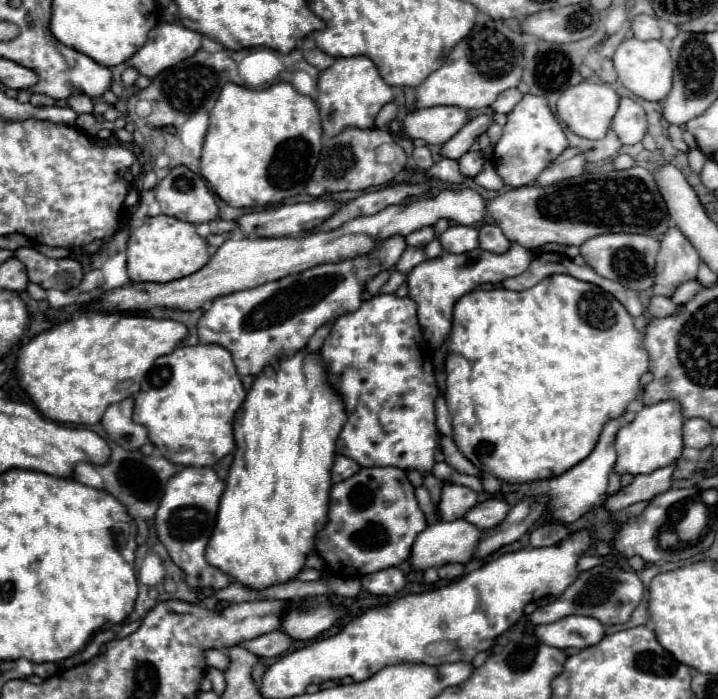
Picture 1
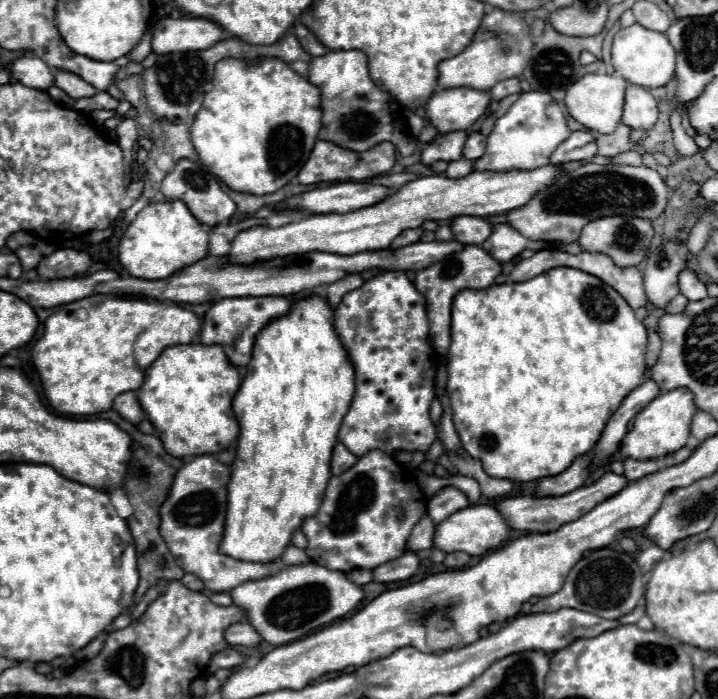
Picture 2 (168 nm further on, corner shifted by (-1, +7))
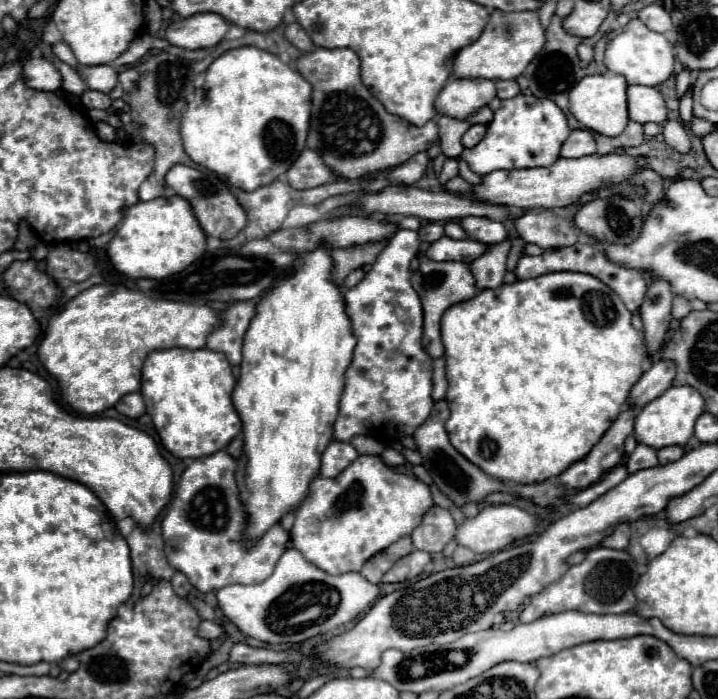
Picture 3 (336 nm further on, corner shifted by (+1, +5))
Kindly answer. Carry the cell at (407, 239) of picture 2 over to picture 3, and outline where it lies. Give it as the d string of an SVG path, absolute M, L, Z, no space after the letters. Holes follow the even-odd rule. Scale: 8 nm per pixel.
M398 230L386 244L386 248L380 252L380 256L376 258L372 270L350 290L346 290L344 294L344 300L346 300L346 314L352 322L352 334L356 336L358 344L354 348L354 358L352 358L352 364L350 368L346 370L346 388L344 388L344 394L342 394L342 400L340 400L340 414L334 422L334 438L340 440L340 442L350 442L354 436L362 434L362 436L372 436L372 438L378 438L380 442L396 442L396 440L402 440L404 436L414 436L414 430L418 430L418 426L422 426L422 422L426 422L426 418L430 416L430 410L434 408L434 402L430 398L432 394L432 358L426 354L426 350L422 348L422 304L418 302L418 294L414 294L414 288L410 284L410 260L418 254L420 250L420 238L418 238L418 232L414 230Z

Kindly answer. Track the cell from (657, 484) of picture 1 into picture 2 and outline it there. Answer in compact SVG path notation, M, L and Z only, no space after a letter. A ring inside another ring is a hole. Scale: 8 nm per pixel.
M606 472L602 478L598 478L592 484L586 484L574 492L562 494L562 496L510 496L510 498L502 498L500 502L496 502L496 508L504 514L506 522L510 528L514 530L528 530L528 532L552 532L558 526L572 522L576 518L580 518L584 512L592 510L596 504L600 504L602 500L606 500L608 496L614 496L616 492L620 492L624 486L628 484L628 480L624 476L618 476L614 472Z

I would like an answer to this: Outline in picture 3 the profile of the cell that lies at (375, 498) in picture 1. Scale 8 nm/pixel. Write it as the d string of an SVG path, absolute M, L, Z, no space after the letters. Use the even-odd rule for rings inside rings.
M358 456L342 474L336 478L314 478L310 484L308 498L296 510L296 520L290 532L292 544L304 554L308 562L318 566L328 574L360 572L364 562L374 554L386 550L390 544L400 540L406 534L412 534L414 528L422 522L424 512L432 506L430 488L416 480L408 478L390 466L386 466L380 456Z

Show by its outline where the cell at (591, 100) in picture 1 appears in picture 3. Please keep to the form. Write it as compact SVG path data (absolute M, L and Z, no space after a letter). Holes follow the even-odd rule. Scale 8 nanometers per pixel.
M596 74L586 76L570 90L570 112L574 118L588 130L598 132L602 136L618 136L628 124L626 110L626 78L618 74Z

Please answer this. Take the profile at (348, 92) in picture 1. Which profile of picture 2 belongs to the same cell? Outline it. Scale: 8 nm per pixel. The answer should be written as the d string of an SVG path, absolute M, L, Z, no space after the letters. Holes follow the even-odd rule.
M330 50L324 56L312 58L308 80L322 92L322 130L320 140L328 140L344 150L366 152L380 142L392 142L400 156L410 156L416 142L408 130L398 124L398 106L392 96L380 90L368 76L368 58L360 50Z

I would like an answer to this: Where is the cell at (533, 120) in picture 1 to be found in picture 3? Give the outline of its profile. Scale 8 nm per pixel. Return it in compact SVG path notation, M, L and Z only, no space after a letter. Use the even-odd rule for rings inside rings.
M518 94L514 98L502 100L502 106L494 112L494 120L488 124L484 140L474 148L466 148L460 158L464 158L470 170L480 176L494 170L550 166L560 158L560 146L568 134L570 128L566 116L554 102L548 98Z

